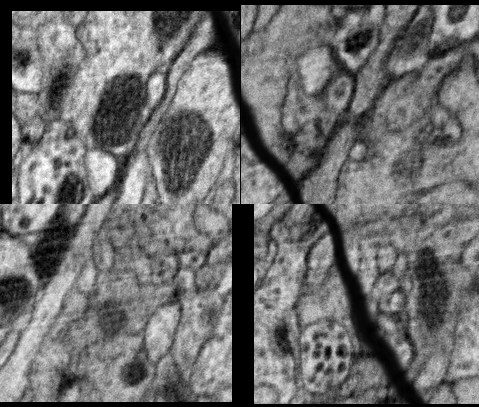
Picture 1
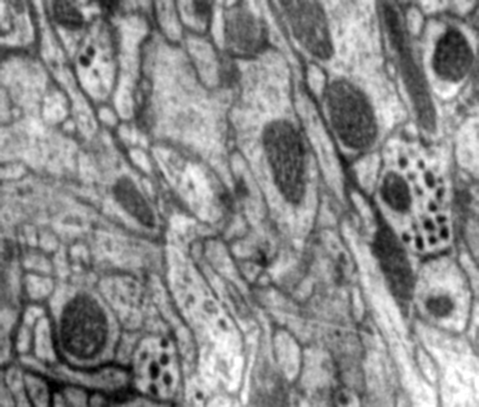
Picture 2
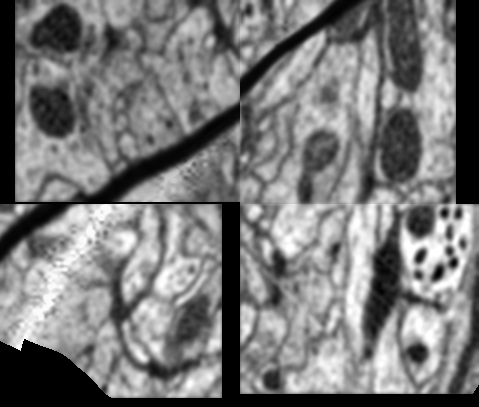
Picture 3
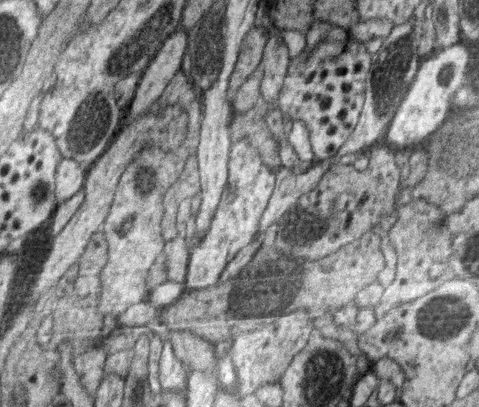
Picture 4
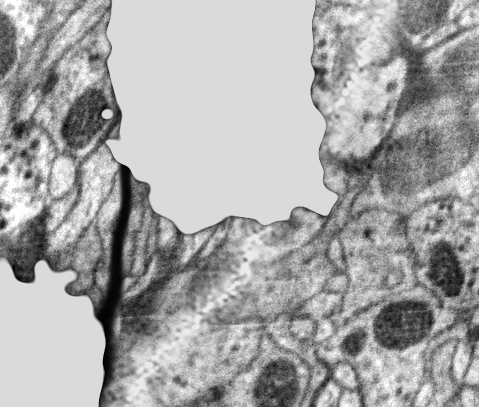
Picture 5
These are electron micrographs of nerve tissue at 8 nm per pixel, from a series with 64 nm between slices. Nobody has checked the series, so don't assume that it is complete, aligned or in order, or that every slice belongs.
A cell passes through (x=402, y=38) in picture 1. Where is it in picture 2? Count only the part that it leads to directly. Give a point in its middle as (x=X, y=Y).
(x=24, y=35)

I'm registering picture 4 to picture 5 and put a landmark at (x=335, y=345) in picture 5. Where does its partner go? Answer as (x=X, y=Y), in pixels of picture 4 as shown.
(x=379, y=336)

